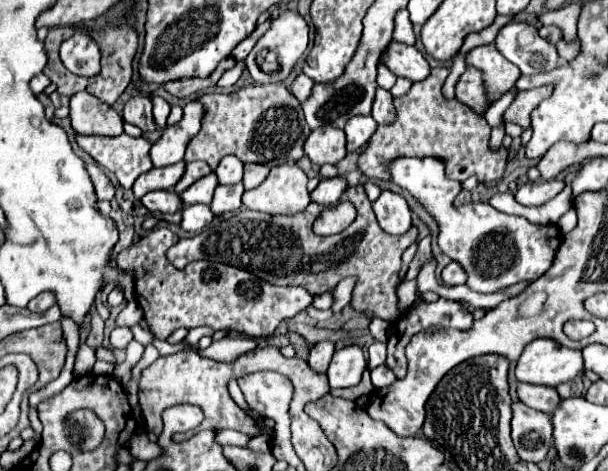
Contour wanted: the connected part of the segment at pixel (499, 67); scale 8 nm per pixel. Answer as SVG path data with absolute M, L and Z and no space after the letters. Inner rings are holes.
M482 45L472 49L466 55L466 63L478 67L484 73L484 83L488 87L488 95L492 101L510 91L520 77L516 65L508 63L494 45Z

